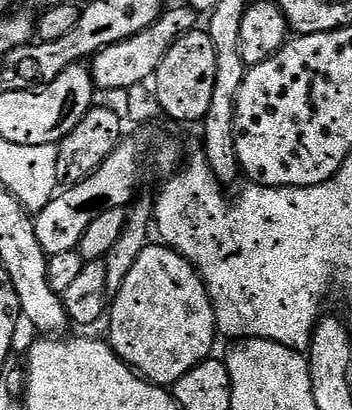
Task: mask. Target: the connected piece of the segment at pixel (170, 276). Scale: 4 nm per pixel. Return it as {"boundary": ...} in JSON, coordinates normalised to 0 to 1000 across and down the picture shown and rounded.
{"boundary":[[[426,593],[403,622],[392,622],[381,651],[369,651],[369,671],[358,671],[358,690],[347,690],[347,700],[324,717],[313,744],[315,773],[318,854],[409,927],[457,944],[497,939],[506,924],[517,924],[517,915],[528,915],[528,905],[594,878],[605,868],[602,839],[619,832],[608,749],[568,663],[506,612],[463,593]]]}

